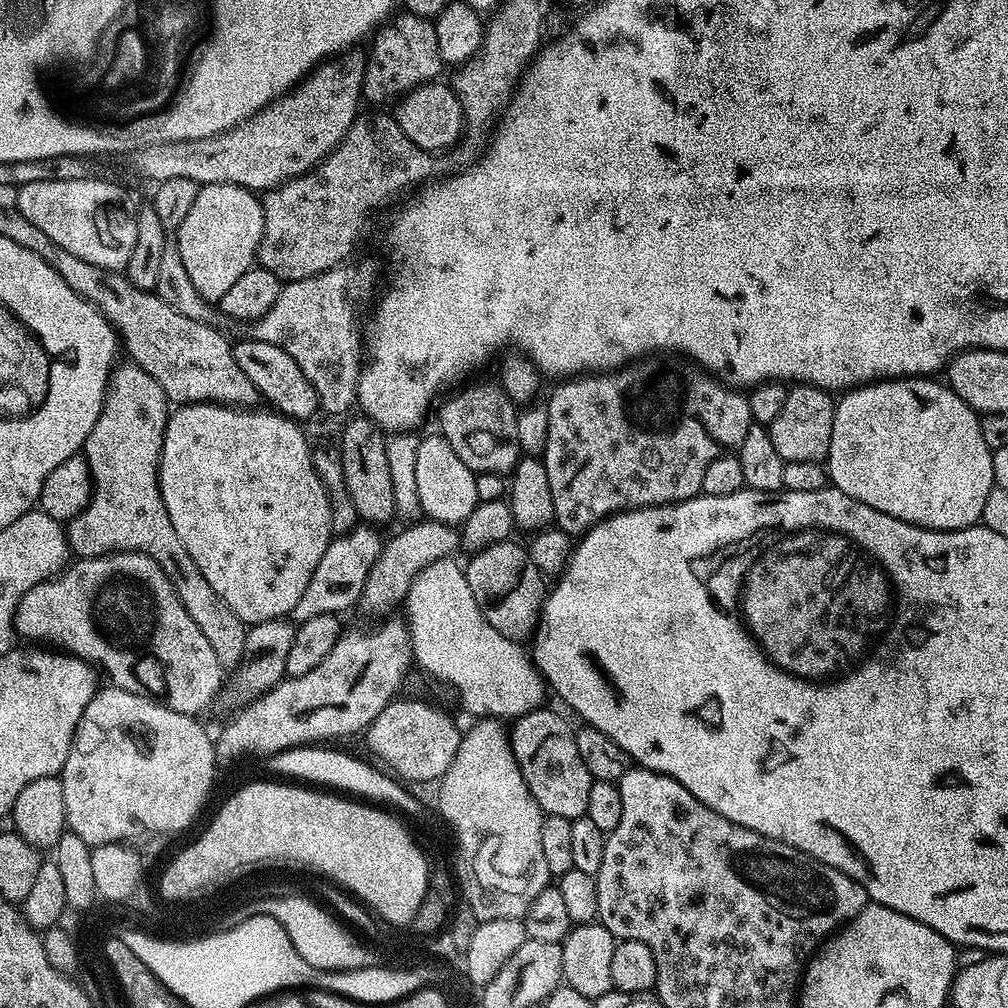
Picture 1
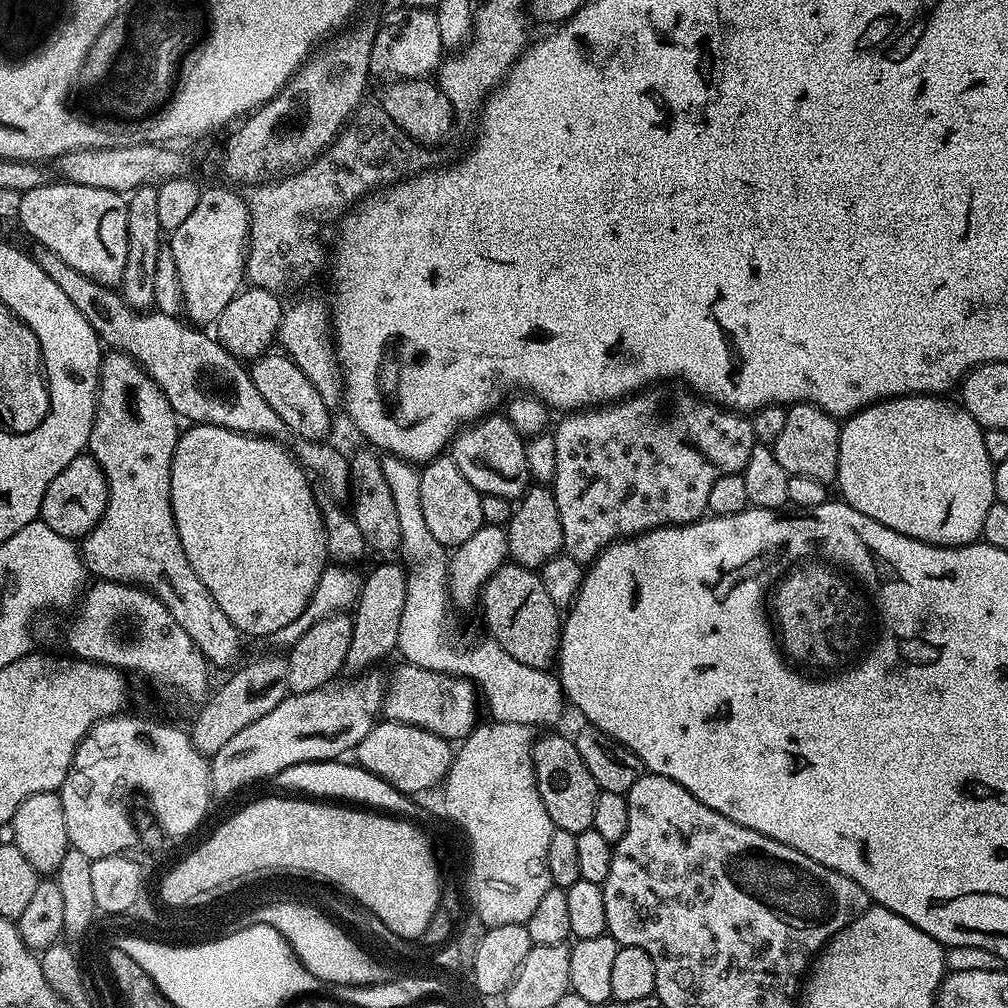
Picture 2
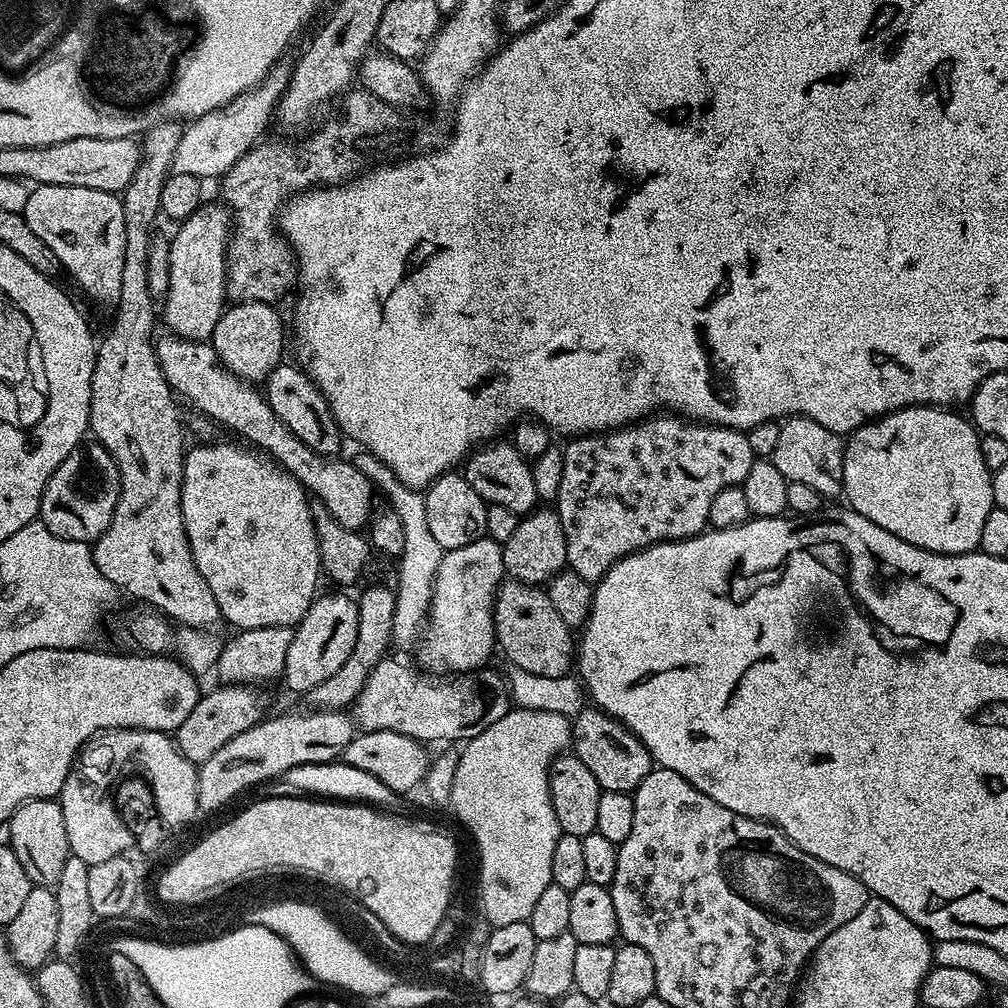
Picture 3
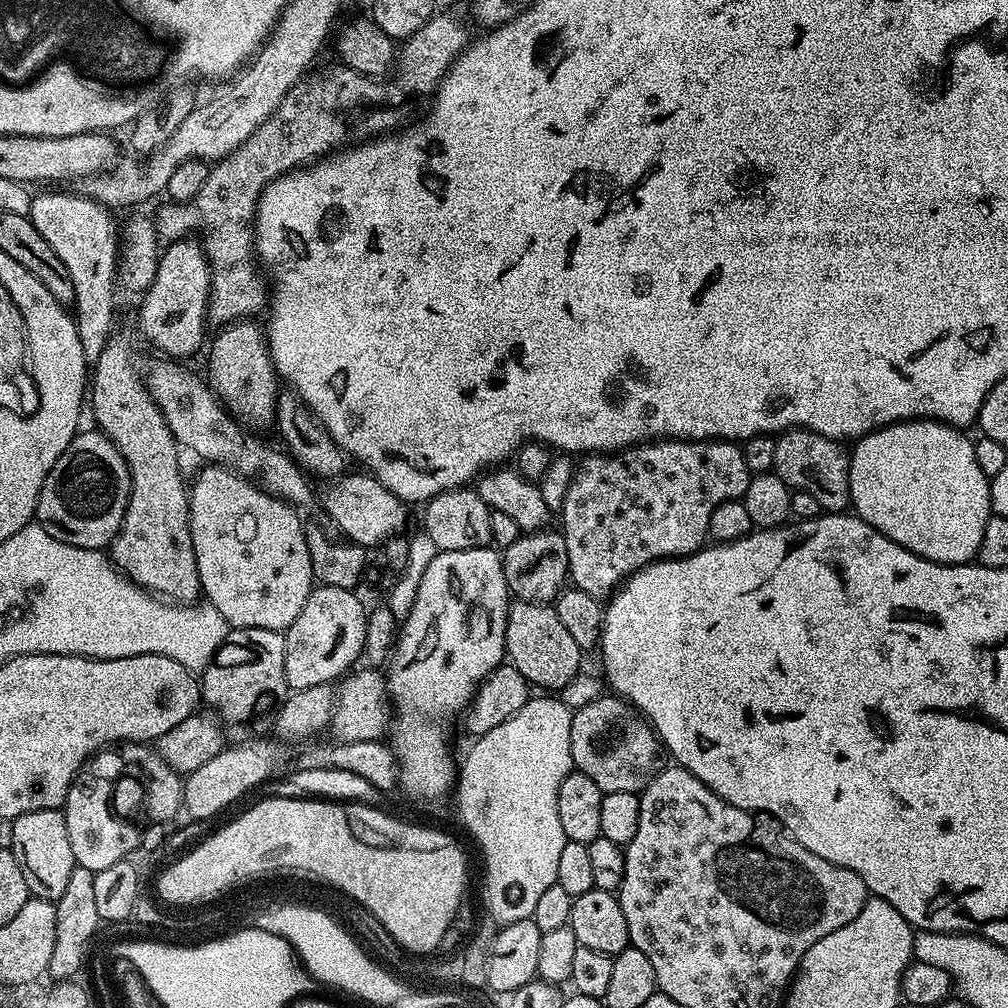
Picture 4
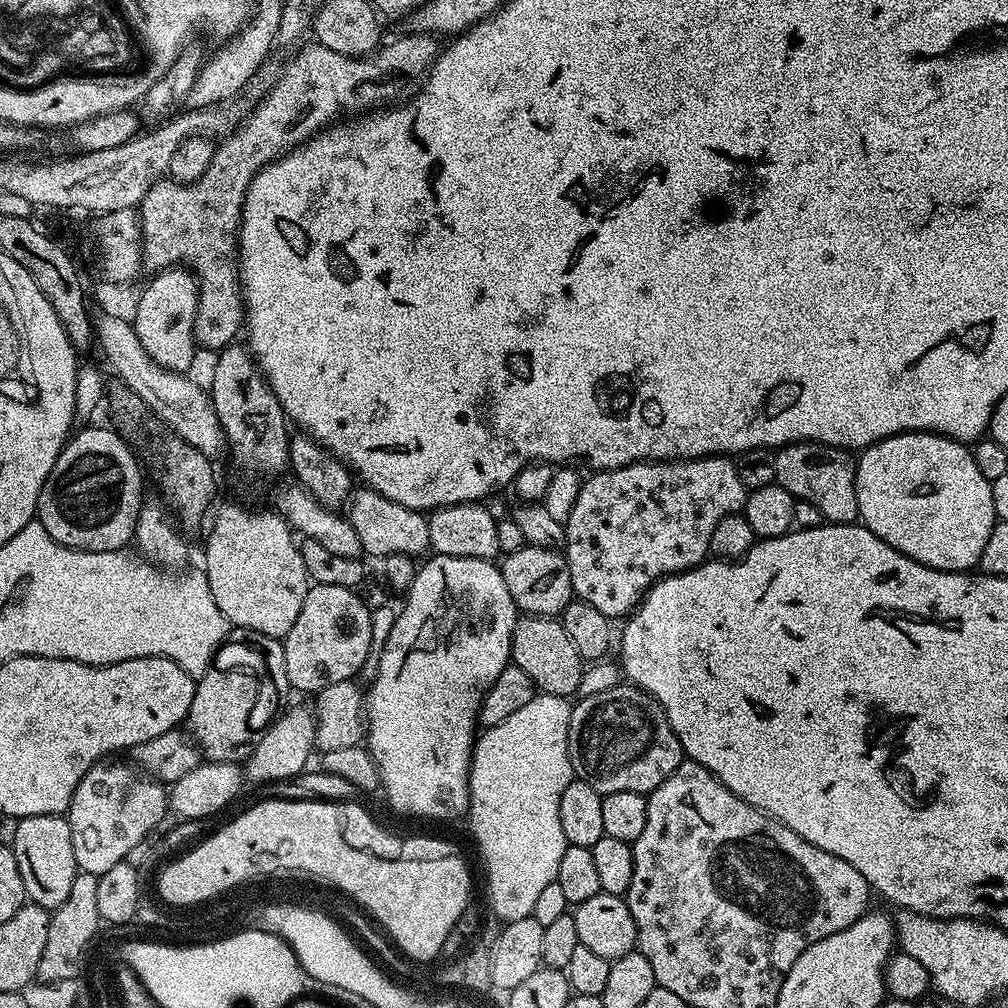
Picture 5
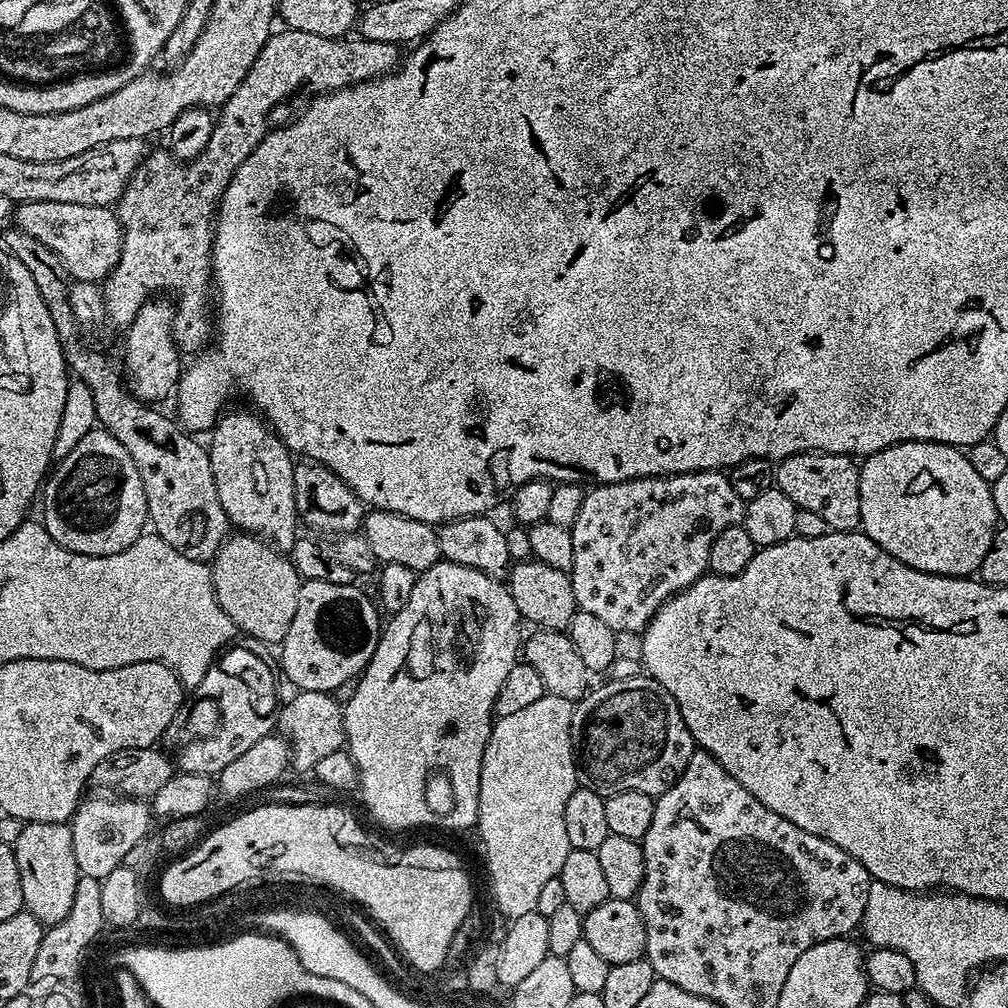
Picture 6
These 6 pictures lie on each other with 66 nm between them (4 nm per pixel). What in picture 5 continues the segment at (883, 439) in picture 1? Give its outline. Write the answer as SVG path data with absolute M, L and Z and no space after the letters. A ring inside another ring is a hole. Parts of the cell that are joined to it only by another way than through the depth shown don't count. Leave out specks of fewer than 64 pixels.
M899 432L896 436L887 436L869 448L863 449L856 460L856 493L858 494L859 519L864 527L870 529L882 542L886 542L894 550L914 558L914 562L922 562L922 566L930 566L943 572L966 572L975 569L982 558L982 550L986 550L986 542L990 539L990 530L998 523L994 510L994 494L992 481L982 478L978 466L972 457L971 447L967 443L951 440L949 436L940 436L936 432Z

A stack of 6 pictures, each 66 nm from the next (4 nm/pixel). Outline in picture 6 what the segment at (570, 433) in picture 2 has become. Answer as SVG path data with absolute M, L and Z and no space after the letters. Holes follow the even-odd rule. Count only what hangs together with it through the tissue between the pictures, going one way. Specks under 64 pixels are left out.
M723 471L719 472L683 472L677 476L643 476L637 480L626 482L614 482L613 484L596 484L589 487L584 494L582 510L578 510L578 518L574 518L571 526L572 541L574 542L574 562L570 569L572 589L576 599L576 607L586 614L594 614L594 618L600 619L610 630L617 634L623 632L643 633L648 623L656 616L656 611L662 607L672 596L677 596L683 588L689 588L694 581L708 572L710 562L710 546L722 530L726 530L731 524L744 523L745 501L734 494L732 483Z

